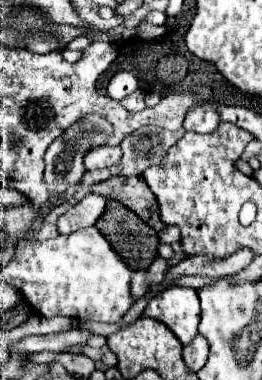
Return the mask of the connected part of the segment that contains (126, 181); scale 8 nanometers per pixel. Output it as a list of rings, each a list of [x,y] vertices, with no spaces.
[[[112,176],[104,182],[94,184],[90,188],[90,192],[100,194],[104,198],[112,198],[112,200],[124,204],[126,208],[136,212],[154,230],[166,228],[160,222],[160,216],[158,216],[158,202],[154,200],[154,194],[150,192],[148,184],[140,176],[134,176],[134,178]]]

